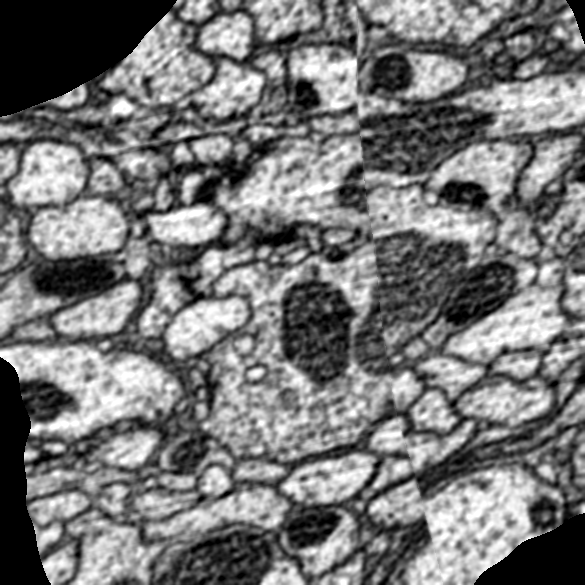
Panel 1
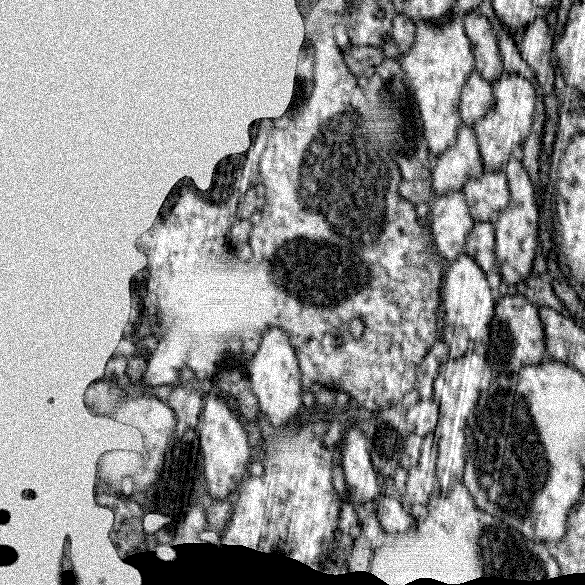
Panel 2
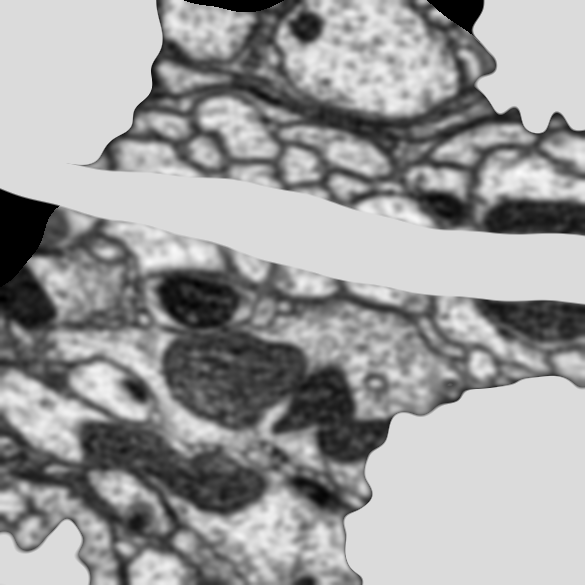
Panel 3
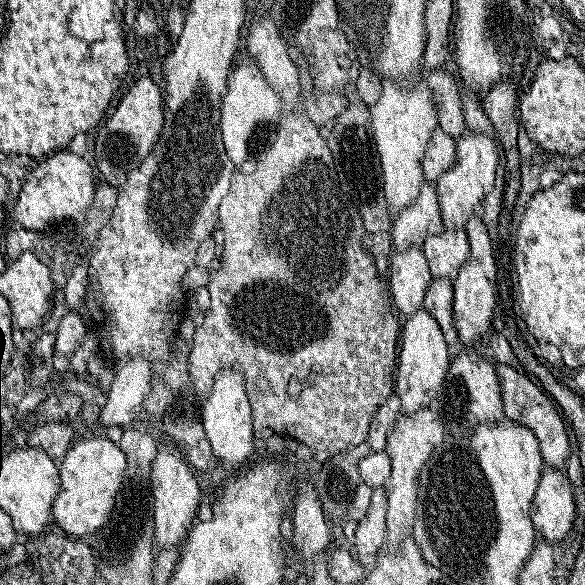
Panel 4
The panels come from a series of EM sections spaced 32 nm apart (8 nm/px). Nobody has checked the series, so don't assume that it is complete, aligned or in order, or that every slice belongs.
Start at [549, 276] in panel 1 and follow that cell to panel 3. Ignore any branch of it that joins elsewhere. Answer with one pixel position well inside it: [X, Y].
[102, 247]

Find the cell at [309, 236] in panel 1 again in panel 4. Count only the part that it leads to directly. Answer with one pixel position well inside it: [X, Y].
[198, 277]

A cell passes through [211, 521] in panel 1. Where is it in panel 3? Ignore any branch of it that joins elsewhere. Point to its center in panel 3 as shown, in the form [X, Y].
[456, 314]

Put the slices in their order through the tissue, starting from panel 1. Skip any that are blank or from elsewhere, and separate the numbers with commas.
1, 4, 2, 3

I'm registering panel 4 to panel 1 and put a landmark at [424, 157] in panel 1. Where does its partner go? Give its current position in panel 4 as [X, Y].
[211, 155]

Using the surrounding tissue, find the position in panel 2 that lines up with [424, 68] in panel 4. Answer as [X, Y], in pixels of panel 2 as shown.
[458, 15]

